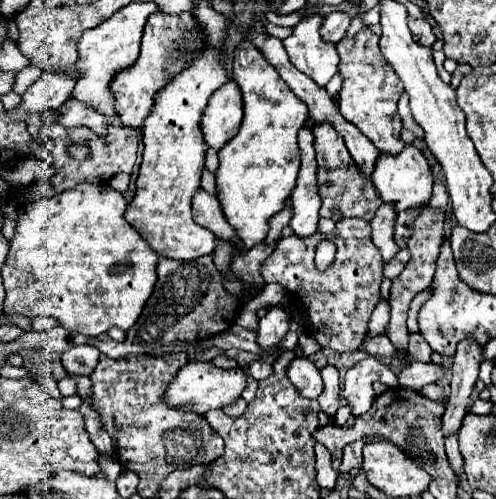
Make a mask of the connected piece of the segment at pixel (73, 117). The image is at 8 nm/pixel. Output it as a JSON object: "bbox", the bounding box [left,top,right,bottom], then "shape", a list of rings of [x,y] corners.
{"bbox":[60,99,108,135],"shape":[[[68,99],[68,103],[64,103],[64,107],[60,107],[60,121],[66,127],[86,125],[92,131],[96,131],[98,135],[104,135],[108,119],[104,119],[104,117],[100,117],[100,113],[94,113],[92,109],[84,107],[84,103],[80,103],[76,99]]]}

